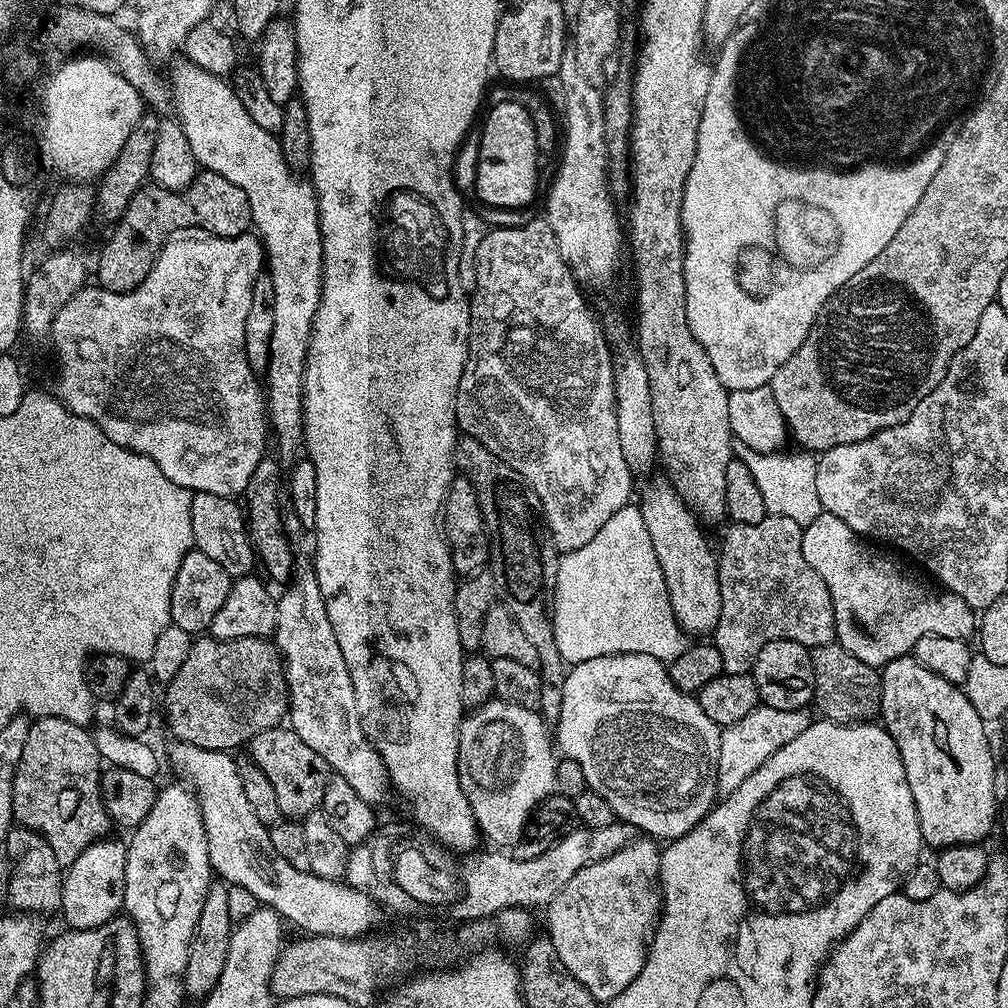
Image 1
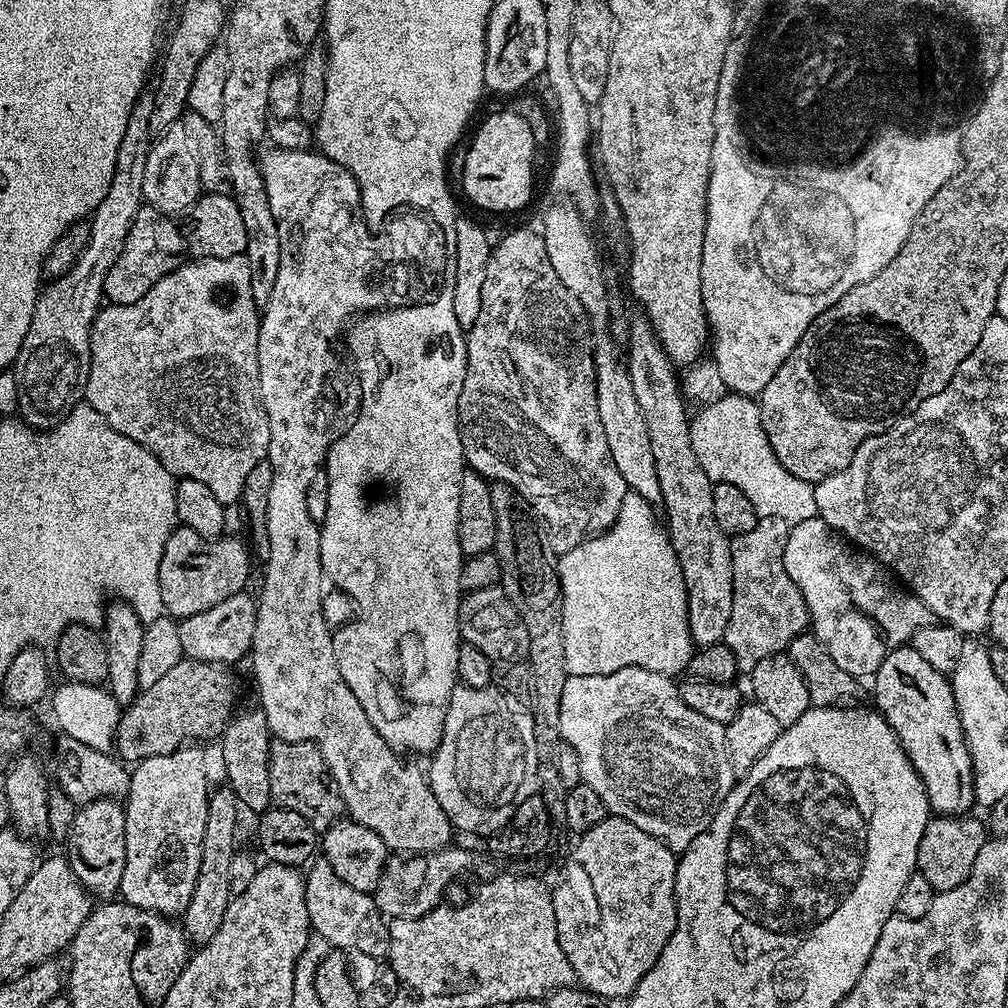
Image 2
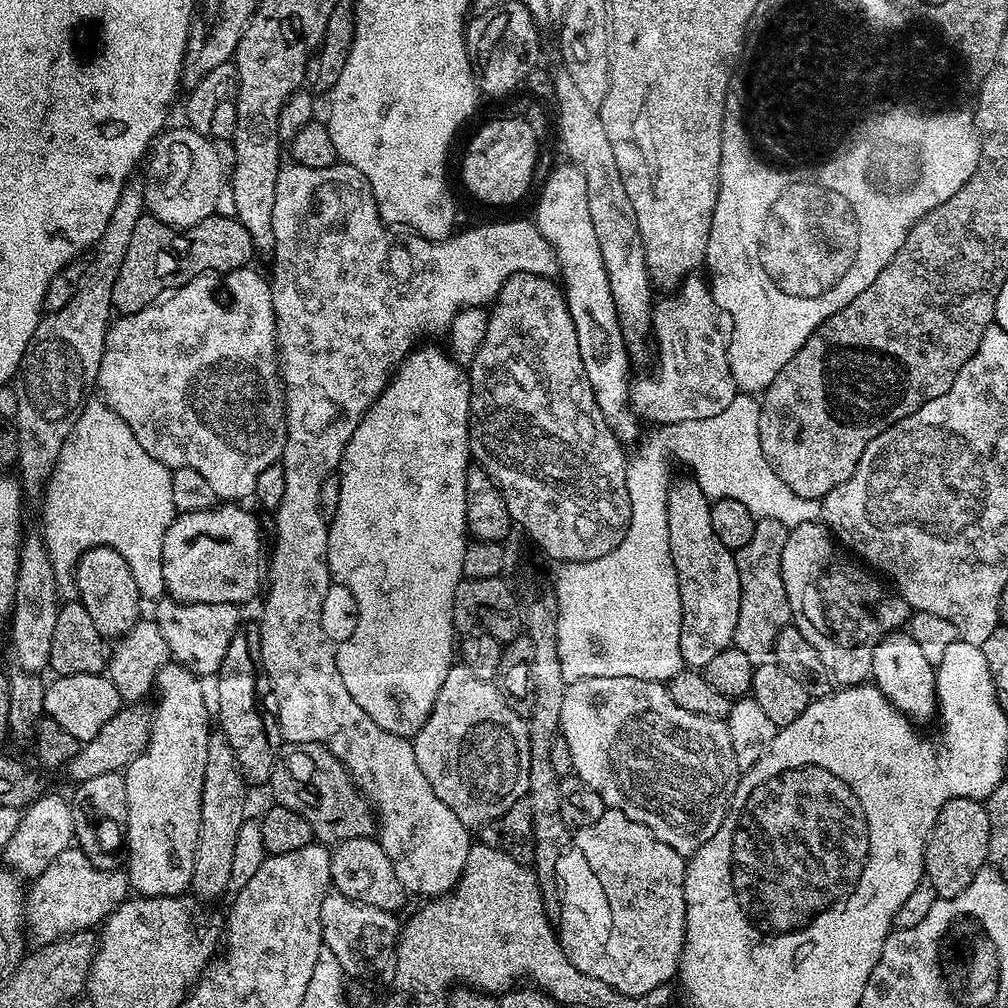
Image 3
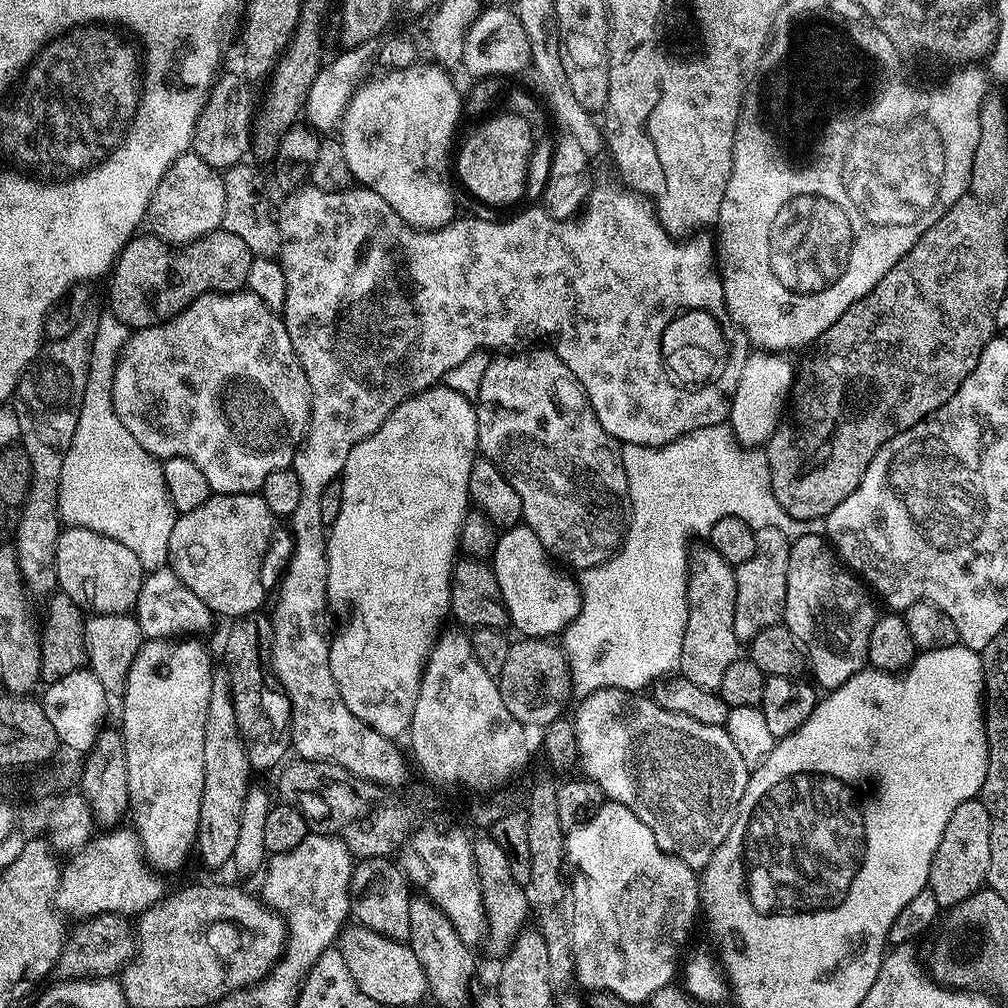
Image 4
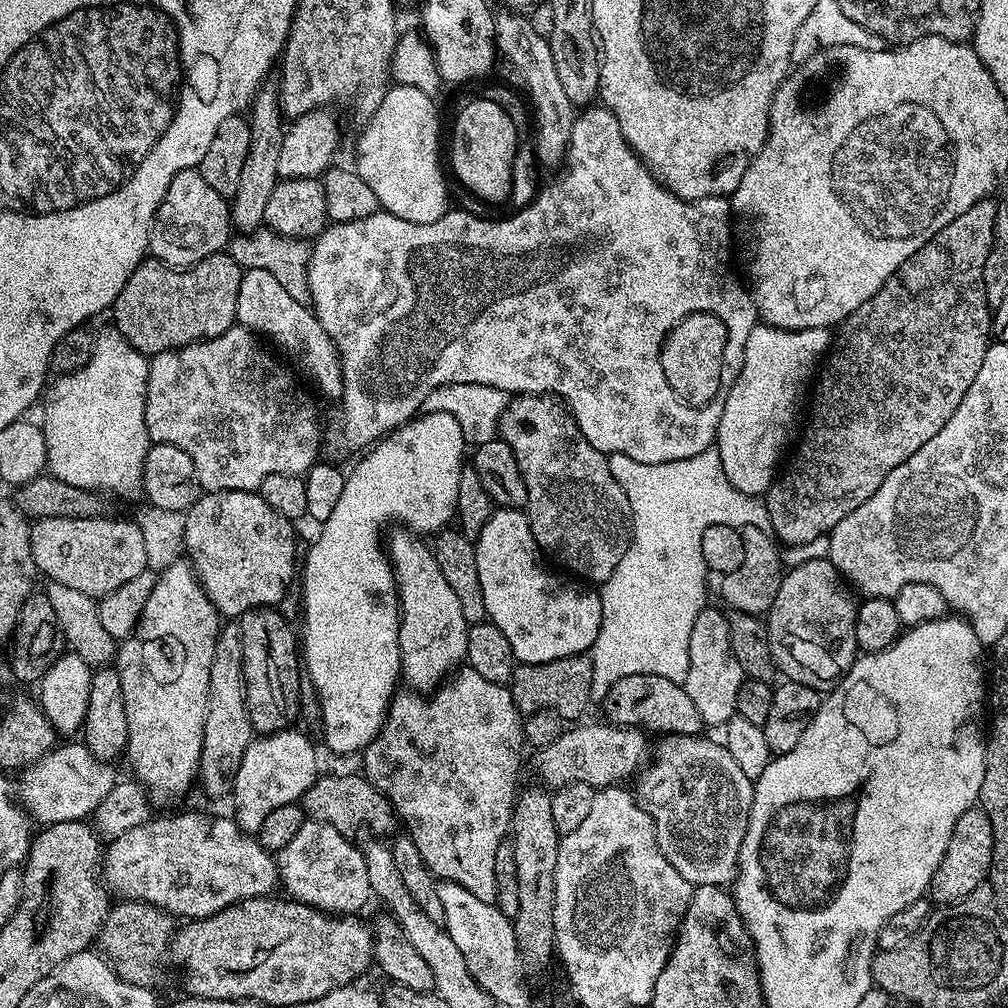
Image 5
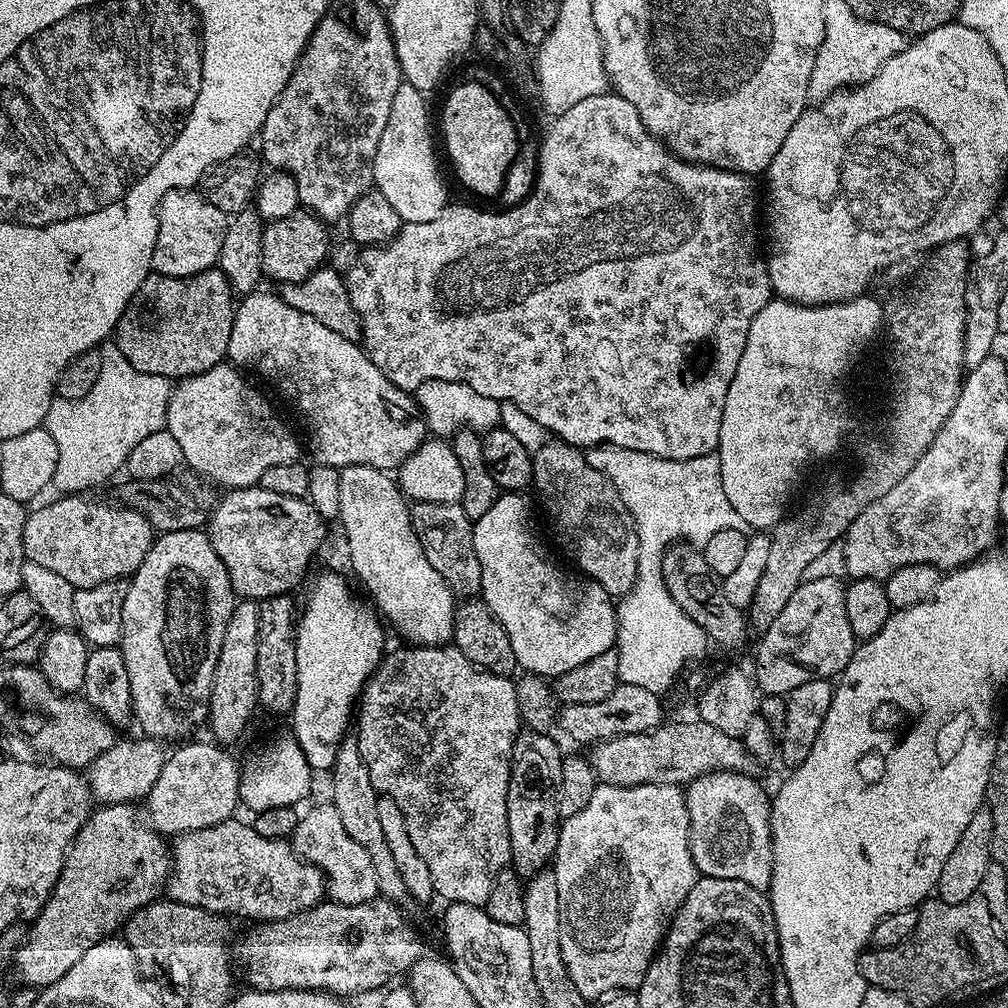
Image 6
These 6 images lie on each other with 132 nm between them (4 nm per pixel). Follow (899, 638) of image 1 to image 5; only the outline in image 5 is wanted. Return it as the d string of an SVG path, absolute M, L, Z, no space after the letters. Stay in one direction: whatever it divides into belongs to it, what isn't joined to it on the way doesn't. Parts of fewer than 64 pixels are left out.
M827 558L804 560L797 568L785 571L778 598L774 598L766 614L772 660L785 681L817 690L831 690L840 683L858 655L855 598L840 569Z

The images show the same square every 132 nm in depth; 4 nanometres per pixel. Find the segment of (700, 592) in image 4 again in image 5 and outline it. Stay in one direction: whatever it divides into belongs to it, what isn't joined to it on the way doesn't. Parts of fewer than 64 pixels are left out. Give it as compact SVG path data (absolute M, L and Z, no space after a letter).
M705 606L694 620L694 630L690 632L690 670L686 670L683 686L708 726L723 726L736 715L738 690L746 679L732 649L728 621L729 617L723 616L718 609Z

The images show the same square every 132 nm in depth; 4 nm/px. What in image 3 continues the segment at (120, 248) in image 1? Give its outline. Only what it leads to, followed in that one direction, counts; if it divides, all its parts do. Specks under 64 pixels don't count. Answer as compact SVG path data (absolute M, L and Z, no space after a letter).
M146 214L134 225L122 270L114 282L112 306L117 313L137 312L150 306L163 292L190 282L204 272L229 272L245 267L254 256L250 234L235 216L215 215L198 222L192 228L177 230Z

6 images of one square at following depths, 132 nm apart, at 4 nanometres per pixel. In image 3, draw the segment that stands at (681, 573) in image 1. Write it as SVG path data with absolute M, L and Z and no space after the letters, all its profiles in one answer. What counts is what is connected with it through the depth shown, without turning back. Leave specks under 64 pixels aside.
M571 162L563 163L557 163L547 179L539 185L540 201L536 204L534 223L556 255L558 276L559 279L564 279L564 299L568 302L570 318L578 334L578 354L582 354L584 359L586 378L590 378L598 410L602 410L606 426L612 428L612 433L621 444L632 446L641 439L642 424L632 411L628 347L622 338L620 319L614 306L614 294L610 294L610 278L602 262L602 250L598 250L594 222L590 222L586 178L582 178L582 170L575 168Z

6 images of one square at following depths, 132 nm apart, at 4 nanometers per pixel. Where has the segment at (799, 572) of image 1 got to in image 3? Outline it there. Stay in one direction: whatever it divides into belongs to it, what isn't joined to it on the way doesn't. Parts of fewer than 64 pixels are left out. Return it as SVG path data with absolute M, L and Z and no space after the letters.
M759 518L750 542L734 552L738 582L742 586L742 610L738 610L738 626L732 642L750 658L753 666L765 663L773 655L778 634L789 627L792 619L786 586L782 586L782 550L789 531L785 524L774 518Z

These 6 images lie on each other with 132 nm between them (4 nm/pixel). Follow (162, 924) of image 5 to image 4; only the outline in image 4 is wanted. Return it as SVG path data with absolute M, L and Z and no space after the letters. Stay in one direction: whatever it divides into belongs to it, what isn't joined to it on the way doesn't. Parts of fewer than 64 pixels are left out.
M107 912L101 916L89 916L83 922L77 923L76 930L71 931L70 937L64 945L64 952L60 955L58 972L64 978L116 978L132 963L138 953L138 932L133 921L126 916L119 916L116 912Z

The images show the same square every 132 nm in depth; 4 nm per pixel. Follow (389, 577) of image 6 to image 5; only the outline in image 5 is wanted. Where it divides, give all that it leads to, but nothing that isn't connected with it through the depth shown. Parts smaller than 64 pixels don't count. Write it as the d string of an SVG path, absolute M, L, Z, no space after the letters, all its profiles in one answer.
M396 526L391 531L386 536L386 555L392 562L400 597L398 642L402 678L411 689L431 694L444 683L453 669L465 663L470 626L466 618L462 618L458 594L450 590L450 582L446 582L446 574L442 574L435 551L429 545L427 548L420 541L423 539L407 527Z

